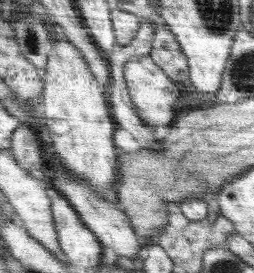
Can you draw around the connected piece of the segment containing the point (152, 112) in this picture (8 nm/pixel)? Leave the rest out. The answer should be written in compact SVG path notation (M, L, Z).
M150 55L128 59L125 62L123 71L131 101L136 107L140 118L154 130L161 129L161 127L167 129L173 123L173 117L175 117L173 103L180 96L177 83L161 69L161 66L158 66L151 59Z

